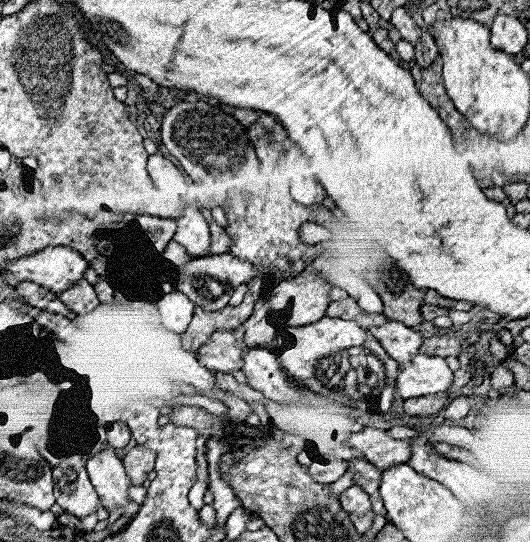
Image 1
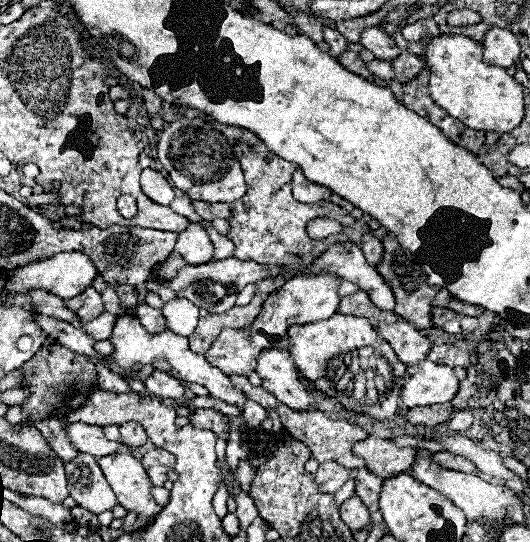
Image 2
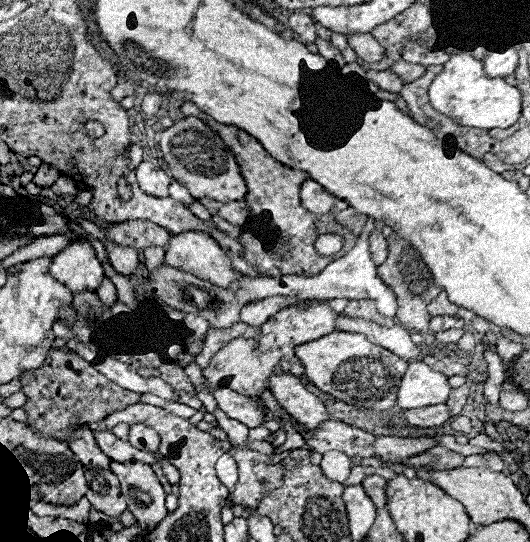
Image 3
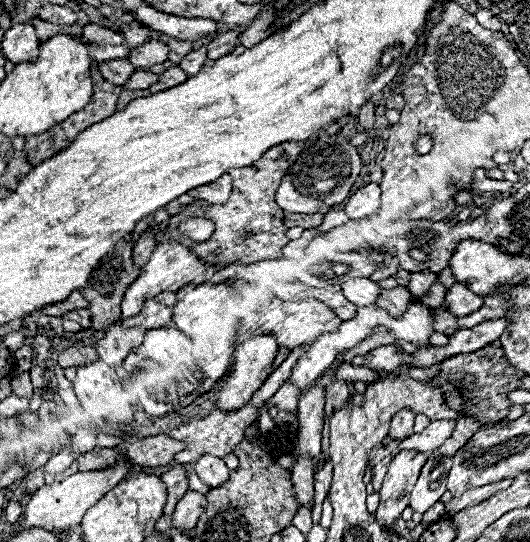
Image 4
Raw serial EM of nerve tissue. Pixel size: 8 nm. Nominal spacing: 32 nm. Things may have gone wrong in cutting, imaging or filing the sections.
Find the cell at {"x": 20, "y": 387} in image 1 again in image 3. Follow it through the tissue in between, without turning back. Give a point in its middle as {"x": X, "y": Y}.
{"x": 19, "y": 399}

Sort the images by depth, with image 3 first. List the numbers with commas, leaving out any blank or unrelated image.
3, 4, 2, 1

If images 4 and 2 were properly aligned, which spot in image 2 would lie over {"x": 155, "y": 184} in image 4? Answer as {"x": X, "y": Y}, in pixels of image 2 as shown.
{"x": 364, "y": 183}

